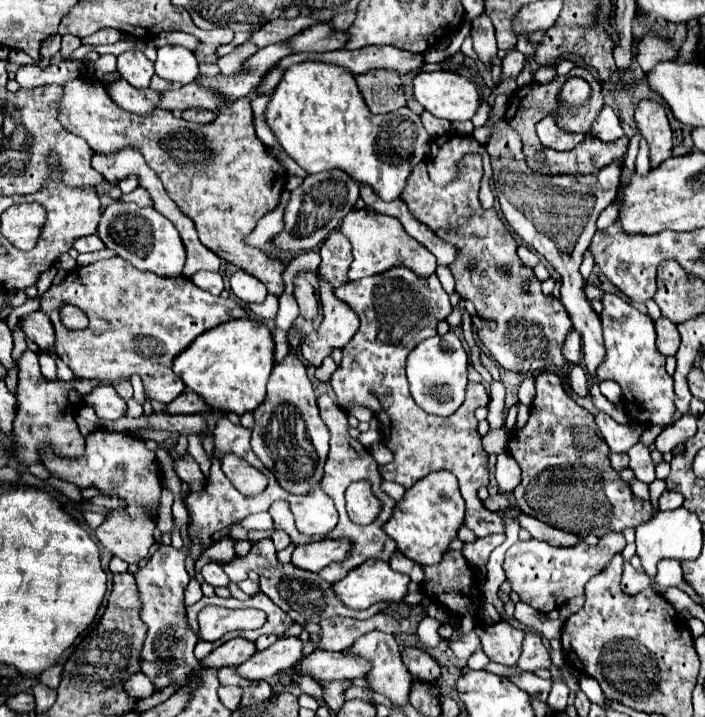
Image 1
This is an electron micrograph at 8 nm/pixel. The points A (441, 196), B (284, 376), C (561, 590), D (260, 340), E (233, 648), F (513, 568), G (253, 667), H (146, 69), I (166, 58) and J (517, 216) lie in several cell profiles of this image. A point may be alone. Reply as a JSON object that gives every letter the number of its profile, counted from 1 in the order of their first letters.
{"A":1,"B":2,"C":3,"D":4,"E":5,"F":3,"G":6,"H":7,"I":8,"J":9}

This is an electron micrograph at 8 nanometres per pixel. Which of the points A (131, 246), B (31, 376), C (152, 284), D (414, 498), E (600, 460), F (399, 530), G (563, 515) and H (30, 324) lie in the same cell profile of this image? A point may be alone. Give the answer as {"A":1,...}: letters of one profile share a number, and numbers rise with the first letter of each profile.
{"A":1,"B":2,"C":3,"D":4,"E":5,"F":4,"G":5,"H":6}

